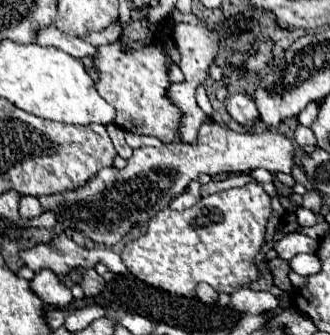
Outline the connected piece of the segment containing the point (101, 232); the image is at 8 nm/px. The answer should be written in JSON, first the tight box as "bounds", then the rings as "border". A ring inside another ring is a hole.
{"bounds":[39,123,295,247],"border":[[[203,123],[195,145],[175,141],[161,147],[135,149],[127,159],[125,169],[101,169],[85,187],[69,193],[45,195],[39,201],[45,209],[55,211],[57,219],[65,221],[69,229],[75,227],[83,231],[87,239],[111,247],[121,241],[135,223],[149,221],[157,211],[165,209],[173,197],[185,191],[189,181],[197,179],[199,173],[245,173],[257,167],[271,173],[291,173],[293,161],[295,147],[279,131],[235,133],[217,123]]]}

